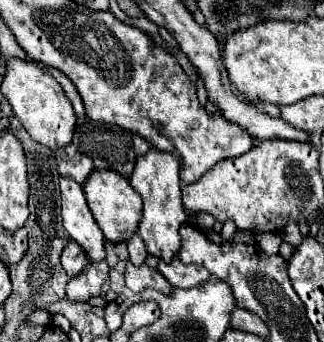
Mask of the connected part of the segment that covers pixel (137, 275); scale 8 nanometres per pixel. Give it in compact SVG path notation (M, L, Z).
M127 263L125 281L127 281L127 287L129 287L131 291L135 291L135 293L145 291L147 287L151 287L151 289L155 289L155 291L161 291L163 295L171 295L171 293L173 293L173 287L167 283L167 279L165 279L159 271L153 271L153 269L147 267L147 265L135 267L135 265Z

